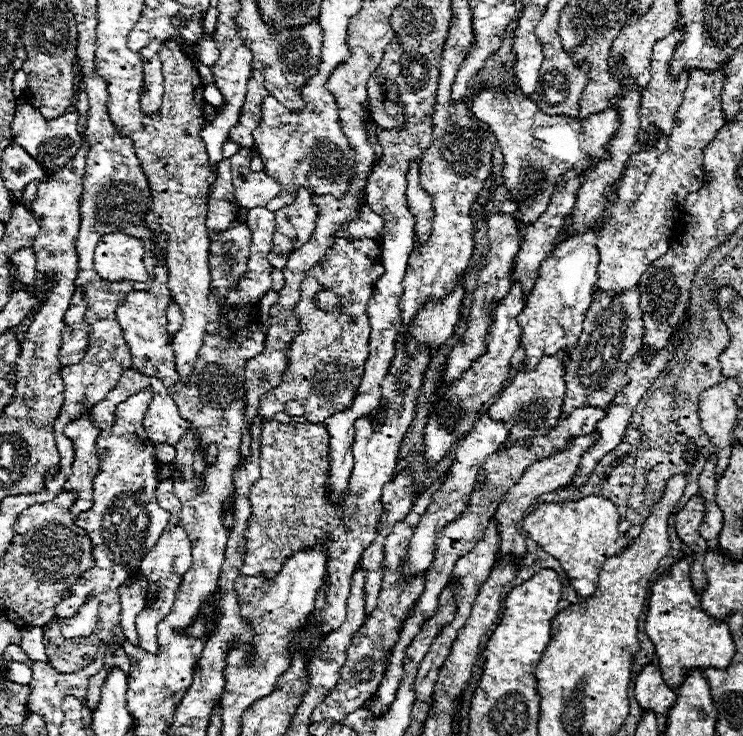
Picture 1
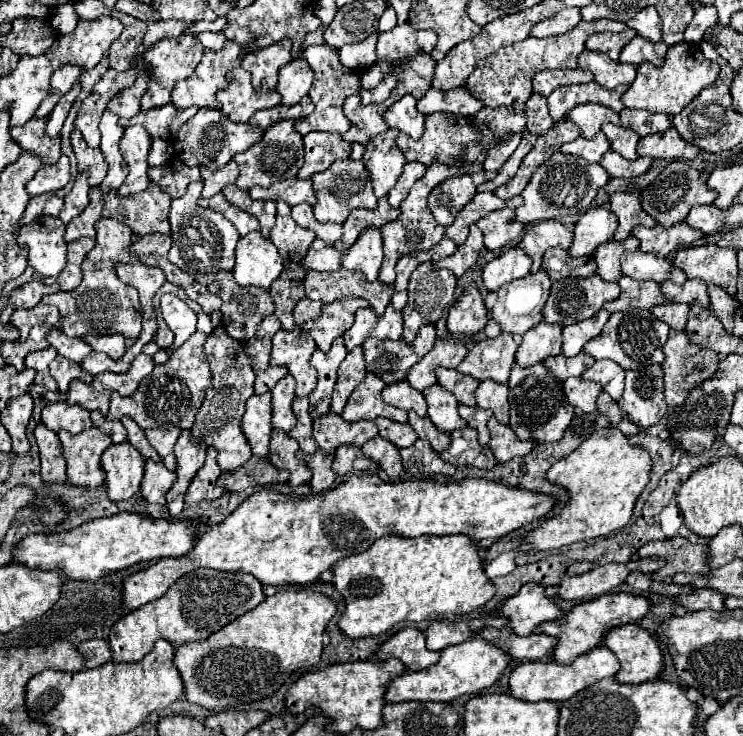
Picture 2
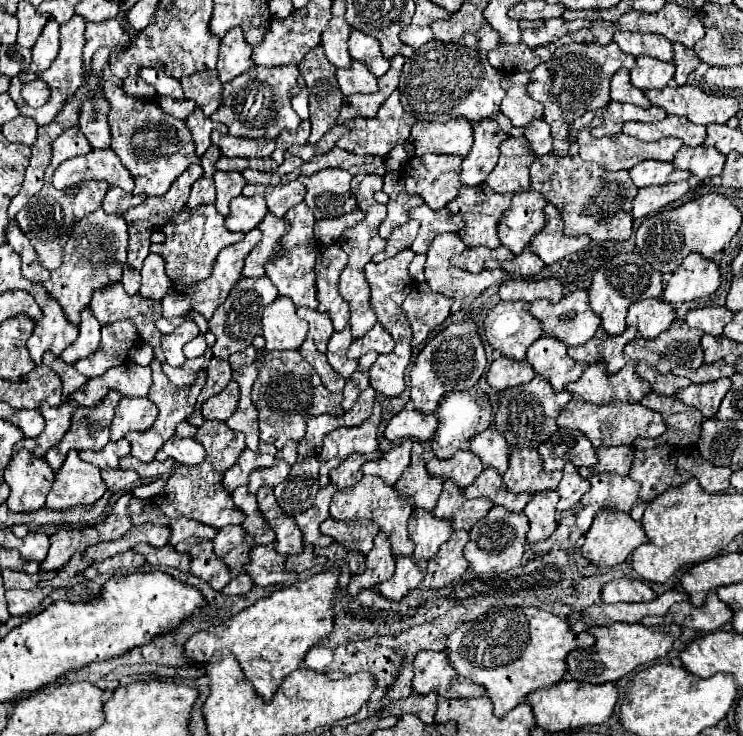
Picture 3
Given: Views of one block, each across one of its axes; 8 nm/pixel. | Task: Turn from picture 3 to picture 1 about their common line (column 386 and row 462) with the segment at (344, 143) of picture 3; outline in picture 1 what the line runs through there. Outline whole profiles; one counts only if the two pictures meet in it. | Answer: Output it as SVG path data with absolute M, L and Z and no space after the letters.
M138 392L136 396L130 396L124 404L118 406L116 424L98 436L98 458L100 458L100 472L94 476L94 506L86 512L82 512L76 518L76 524L84 528L94 544L94 564L88 568L64 594L64 600L56 606L54 618L70 618L76 614L80 604L88 594L94 594L100 600L100 612L98 622L94 626L92 636L84 640L66 640L58 628L56 620L50 620L44 626L44 646L48 664L52 668L58 668L58 672L74 672L86 668L100 648L100 642L108 646L108 652L104 654L104 668L90 678L88 686L88 698L86 706L94 710L100 702L100 688L104 684L104 678L108 672L116 666L120 666L126 674L130 674L130 660L124 654L122 642L124 632L120 628L120 594L118 588L140 570L140 562L144 560L150 546L156 544L158 536L164 532L164 528L170 522L170 512L160 508L156 500L156 486L158 486L158 466L154 464L152 456L152 440L148 438L146 430L142 428L144 414L150 404L150 392Z

